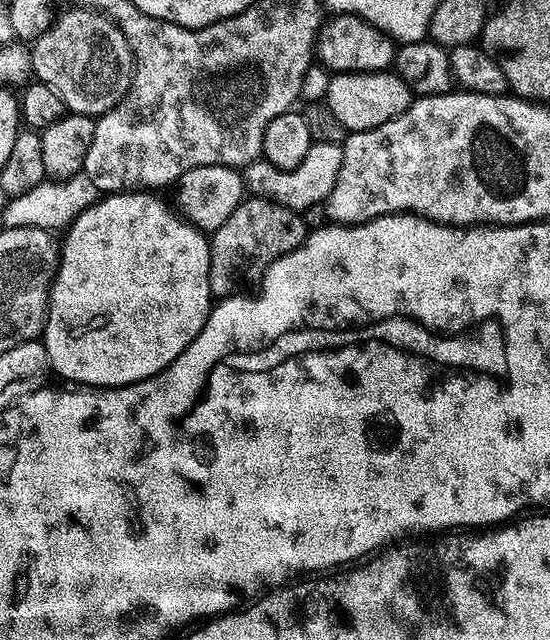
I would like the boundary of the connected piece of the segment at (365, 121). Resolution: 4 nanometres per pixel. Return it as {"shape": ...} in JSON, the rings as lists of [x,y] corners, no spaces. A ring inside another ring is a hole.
{"shape":[[[394,71],[385,72],[336,72],[328,82],[325,103],[345,126],[348,133],[373,130],[408,108],[413,99],[411,87]]]}

